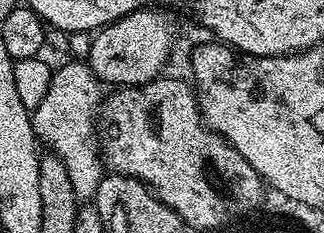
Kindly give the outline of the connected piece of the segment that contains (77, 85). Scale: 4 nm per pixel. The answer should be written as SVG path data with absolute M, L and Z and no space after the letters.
M76 59L69 60L68 65L55 70L52 75L52 82L46 97L36 109L31 110L32 130L37 138L49 145L51 156L58 158L66 167L66 175L70 177L70 183L74 187L77 198L95 198L96 188L102 176L102 149L98 144L98 133L96 137L96 112L101 112L102 97L100 101L100 89L102 82L97 79L88 68L87 64L76 62Z

